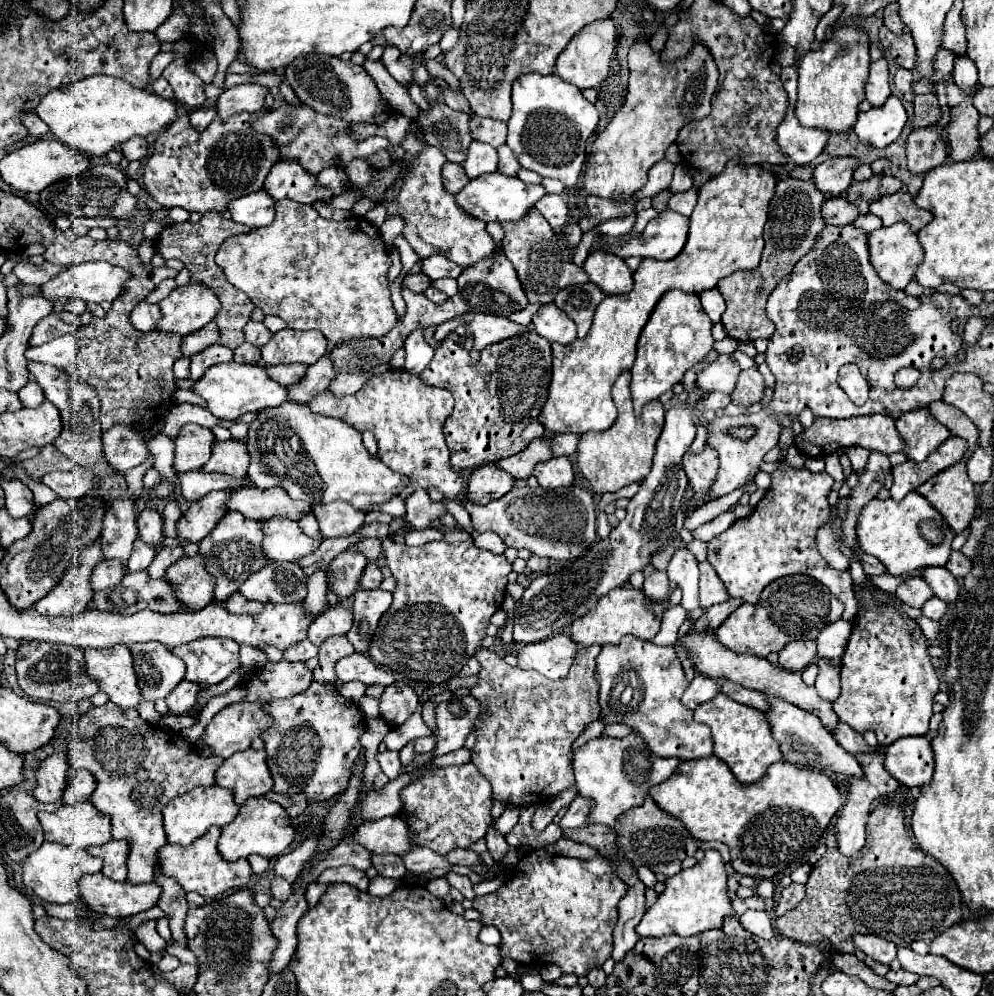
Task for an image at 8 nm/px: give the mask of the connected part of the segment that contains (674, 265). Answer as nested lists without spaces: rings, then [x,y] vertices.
[[[731,159],[731,161],[727,163],[723,175],[717,175],[717,177],[709,179],[709,181],[699,189],[697,205],[695,205],[695,209],[693,209],[693,215],[689,217],[689,221],[691,221],[691,223],[689,223],[689,237],[687,237],[687,243],[685,243],[683,251],[681,251],[675,259],[669,259],[669,261],[643,259],[641,265],[639,265],[639,269],[633,273],[633,281],[635,281],[633,291],[629,291],[629,293],[625,293],[625,295],[607,295],[607,299],[603,299],[603,303],[597,307],[597,313],[595,313],[595,319],[593,319],[593,325],[591,325],[591,331],[587,333],[587,337],[575,339],[575,341],[569,343],[569,345],[561,345],[561,343],[553,343],[553,345],[551,345],[551,347],[553,347],[553,377],[551,377],[551,385],[549,385],[547,403],[543,405],[543,409],[541,409],[541,413],[539,413],[539,421],[541,421],[547,429],[551,429],[553,433],[587,433],[587,431],[603,431],[603,429],[607,429],[607,427],[611,427],[611,425],[615,423],[615,419],[617,419],[617,407],[615,407],[615,403],[613,403],[613,399],[611,399],[611,387],[613,387],[615,379],[617,379],[623,371],[629,371],[629,369],[633,367],[635,349],[637,349],[635,345],[637,345],[639,331],[645,327],[645,323],[647,323],[649,315],[653,313],[657,301],[659,301],[667,291],[671,291],[671,289],[679,289],[679,291],[685,291],[685,293],[695,293],[695,295],[699,295],[699,293],[703,293],[703,291],[707,291],[707,289],[713,289],[719,279],[723,279],[723,277],[727,277],[727,275],[731,275],[731,273],[735,273],[735,271],[751,271],[751,269],[755,269],[755,267],[759,265],[761,251],[763,251],[763,235],[761,235],[761,233],[763,233],[763,225],[765,225],[765,221],[767,221],[767,207],[769,207],[769,199],[773,197],[773,193],[775,193],[775,177],[773,177],[771,171],[763,171],[761,167],[745,167],[745,165],[741,165],[737,159]]]

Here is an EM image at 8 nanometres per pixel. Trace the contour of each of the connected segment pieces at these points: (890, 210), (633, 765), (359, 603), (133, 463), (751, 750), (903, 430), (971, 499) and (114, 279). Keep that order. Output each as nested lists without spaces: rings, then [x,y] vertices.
[[[897,191],[893,195],[883,195],[881,199],[873,201],[869,211],[877,217],[883,219],[883,225],[893,225],[897,221],[907,221],[911,225],[913,231],[923,229],[933,215],[921,207],[915,205],[915,197],[905,193],[905,191]]]
[[[633,733],[623,739],[597,737],[587,741],[573,753],[573,771],[577,793],[593,801],[589,825],[603,823],[607,827],[615,827],[619,817],[627,809],[641,805],[649,789],[669,779],[679,763],[679,759],[663,759],[651,755],[645,741]]]
[[[373,589],[373,591],[357,591],[353,595],[353,627],[347,633],[347,639],[355,647],[355,653],[365,653],[371,645],[373,633],[379,625],[381,615],[391,607],[391,593]]]
[[[113,425],[103,433],[103,457],[119,473],[141,465],[149,457],[149,449],[141,431],[131,425]]]
[[[723,693],[697,707],[695,721],[711,727],[715,755],[729,765],[729,769],[741,783],[759,781],[771,763],[783,759],[779,751],[779,743],[771,737],[771,729],[769,723],[765,721],[765,715],[761,711],[755,711],[753,707],[729,699]]]
[[[929,407],[901,415],[897,419],[897,431],[905,441],[905,455],[917,463],[951,437],[949,429],[931,415]]]
[[[965,463],[947,467],[943,475],[935,475],[919,487],[919,493],[945,517],[955,533],[961,533],[975,517],[977,493],[975,483],[967,477]]]
[[[93,261],[93,263],[79,263],[75,267],[65,269],[63,273],[59,273],[55,279],[49,279],[47,283],[43,283],[39,287],[39,293],[49,299],[51,303],[59,303],[61,299],[71,299],[71,297],[79,297],[85,303],[101,303],[101,301],[113,301],[115,297],[119,297],[121,287],[125,287],[129,273],[123,271],[121,267],[109,265],[105,261]]]

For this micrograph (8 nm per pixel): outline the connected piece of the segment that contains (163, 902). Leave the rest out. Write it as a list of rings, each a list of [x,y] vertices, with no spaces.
[[[161,871],[155,875],[155,881],[163,887],[161,899],[159,899],[159,907],[163,909],[165,917],[169,919],[169,929],[173,933],[173,941],[177,945],[185,945],[185,931],[183,931],[183,919],[187,913],[187,899],[185,899],[185,891],[175,883],[175,879],[165,877]]]

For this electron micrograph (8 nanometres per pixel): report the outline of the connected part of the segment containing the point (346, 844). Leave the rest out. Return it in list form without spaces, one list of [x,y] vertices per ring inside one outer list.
[[[356,829],[335,847],[329,853],[323,855],[323,859],[317,861],[317,865],[313,867],[311,873],[303,875],[303,881],[311,883],[315,881],[327,867],[341,867],[341,865],[351,865],[357,867],[361,871],[367,871],[371,867],[371,853],[367,849],[363,849],[361,845],[354,842]]]

